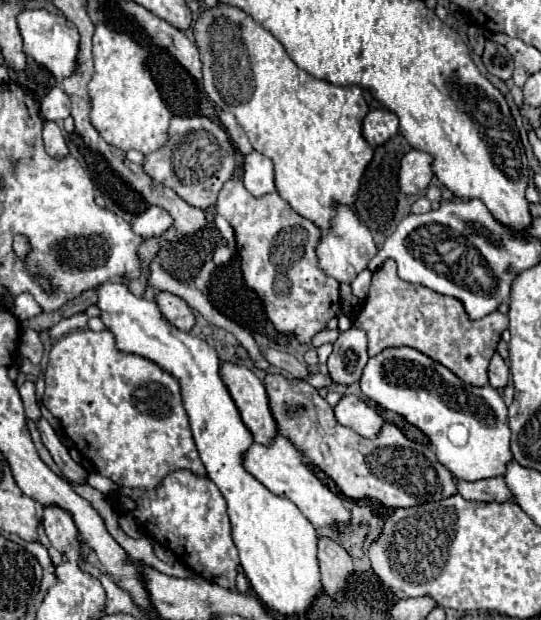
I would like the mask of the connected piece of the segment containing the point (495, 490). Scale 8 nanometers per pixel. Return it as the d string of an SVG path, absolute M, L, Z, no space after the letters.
M502 476L486 478L478 482L464 482L458 480L458 492L466 500L476 502L510 502L514 500L514 494L510 494L510 488L506 486L506 480Z

